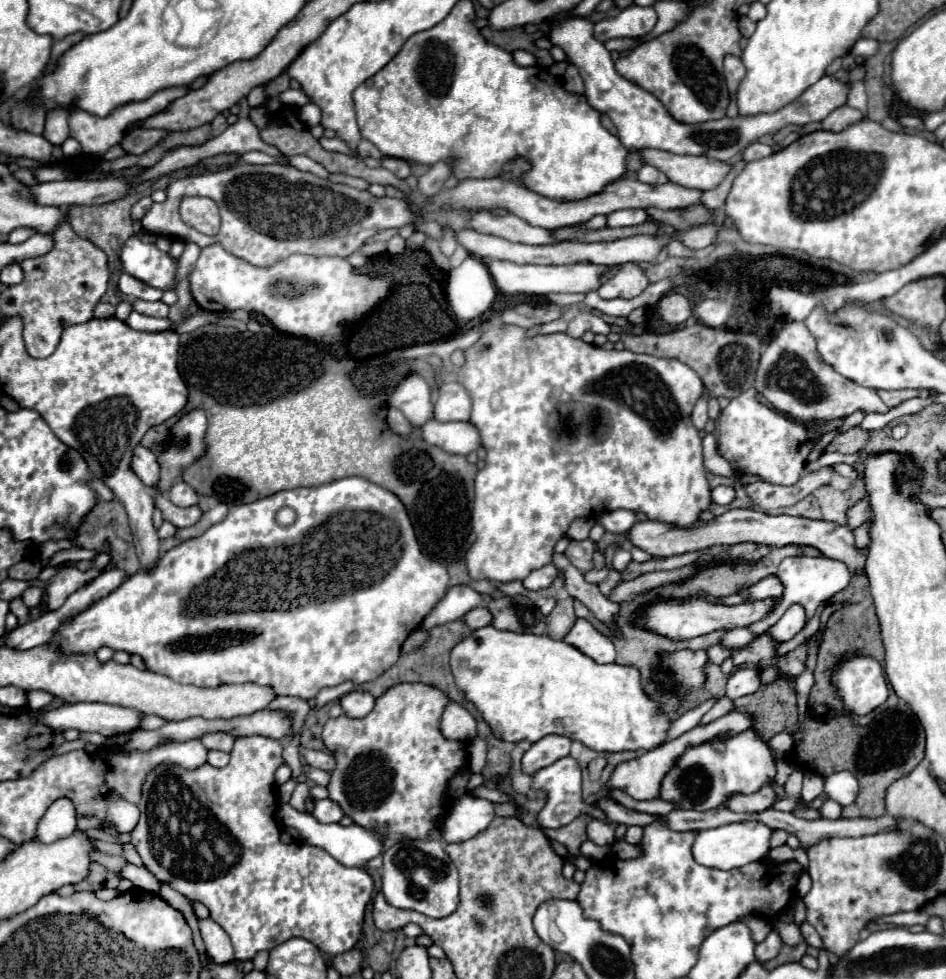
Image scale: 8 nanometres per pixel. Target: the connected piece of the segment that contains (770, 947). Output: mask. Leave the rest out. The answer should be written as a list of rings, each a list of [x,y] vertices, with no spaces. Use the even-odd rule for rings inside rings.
[[[772,931],[772,933],[766,937],[766,941],[764,941],[764,943],[758,943],[758,945],[756,945],[756,961],[764,963],[764,961],[774,959],[774,957],[778,955],[780,947],[782,947],[780,935],[778,935],[776,931]]]

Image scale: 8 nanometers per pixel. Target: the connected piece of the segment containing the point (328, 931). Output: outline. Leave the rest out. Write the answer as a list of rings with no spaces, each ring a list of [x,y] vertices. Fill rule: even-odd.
[[[260,735],[236,739],[230,763],[222,769],[200,765],[190,771],[174,763],[162,763],[146,775],[138,799],[140,821],[130,833],[130,843],[140,857],[156,857],[156,877],[162,883],[210,909],[210,919],[232,939],[238,961],[254,959],[258,951],[270,951],[292,937],[304,937],[328,955],[356,947],[362,937],[364,909],[374,891],[372,877],[364,869],[344,867],[324,849],[304,845],[304,841],[284,843],[280,839],[282,825],[276,817],[278,791],[274,773],[284,763],[282,745]]]

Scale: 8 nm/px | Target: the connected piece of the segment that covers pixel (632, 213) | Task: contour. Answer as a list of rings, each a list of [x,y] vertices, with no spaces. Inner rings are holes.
[[[622,209],[608,215],[608,227],[628,227],[628,225],[640,225],[644,221],[648,221],[644,209]]]

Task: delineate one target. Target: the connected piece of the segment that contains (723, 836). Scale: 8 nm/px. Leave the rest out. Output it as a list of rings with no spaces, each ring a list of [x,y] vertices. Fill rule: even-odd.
[[[752,821],[730,823],[730,825],[724,825],[724,827],[700,831],[696,841],[694,841],[692,853],[694,853],[694,859],[700,865],[714,867],[714,869],[736,869],[736,867],[742,867],[746,863],[766,859],[768,851],[770,851],[772,833],[774,831],[770,827],[766,827],[764,823],[752,823]]]

